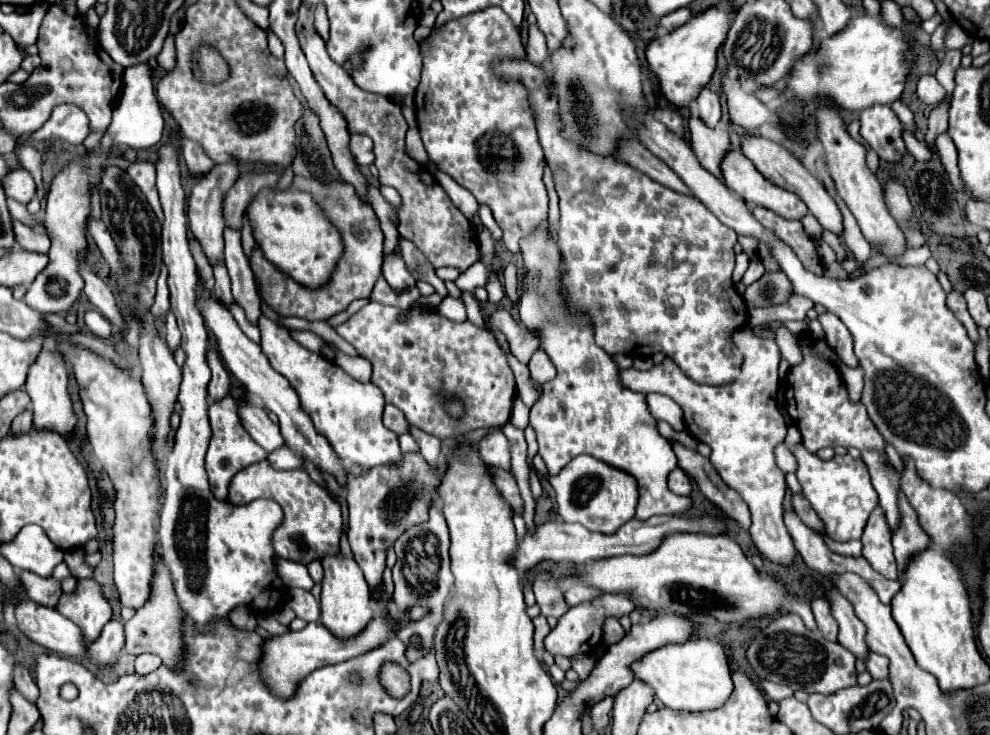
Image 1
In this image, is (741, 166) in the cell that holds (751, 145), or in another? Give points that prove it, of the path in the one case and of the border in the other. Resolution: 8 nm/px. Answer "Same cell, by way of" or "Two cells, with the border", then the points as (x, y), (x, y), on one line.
Two cells, with the border (739, 149), (744, 156), (747, 156), (752, 161), (755, 169), (764, 178), (767, 178), (772, 184), (796, 194), (807, 206), (807, 212)

